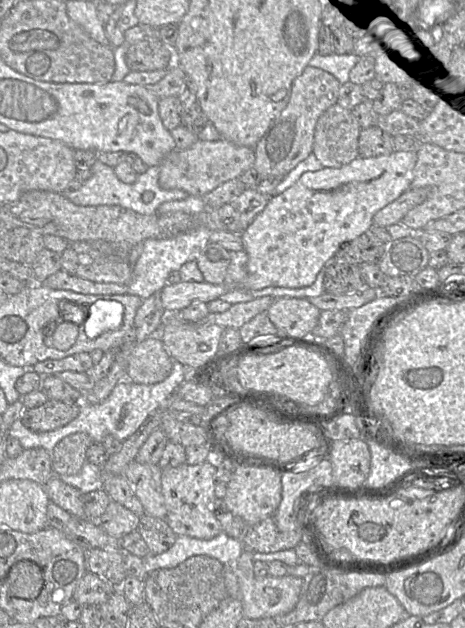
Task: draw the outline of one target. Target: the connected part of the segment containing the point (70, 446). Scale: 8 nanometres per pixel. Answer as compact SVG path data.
M85 433L65 437L54 448L51 464L57 476L75 475L87 461L87 450L93 444L92 438Z

